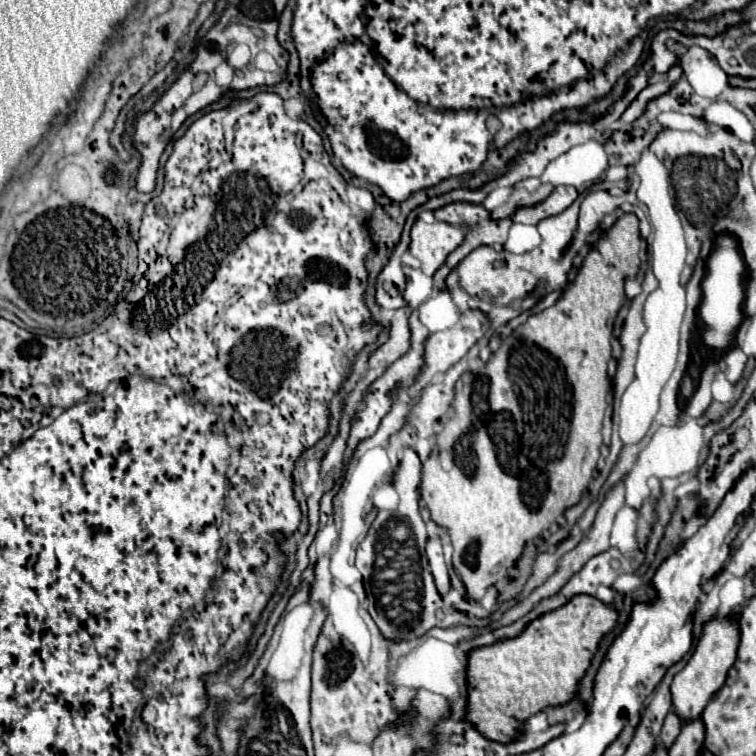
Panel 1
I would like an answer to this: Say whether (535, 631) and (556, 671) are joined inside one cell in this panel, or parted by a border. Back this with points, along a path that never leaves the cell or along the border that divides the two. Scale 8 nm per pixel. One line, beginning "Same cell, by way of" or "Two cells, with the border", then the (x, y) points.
Same cell, by way of (541, 654)

